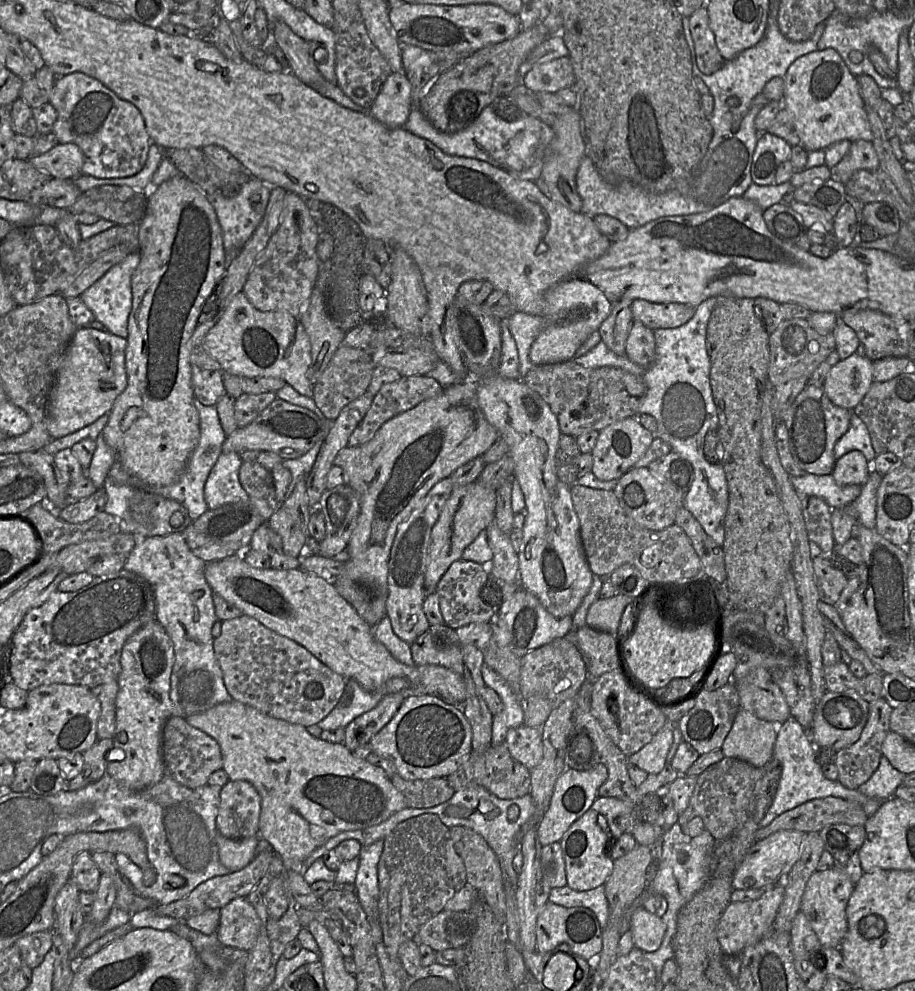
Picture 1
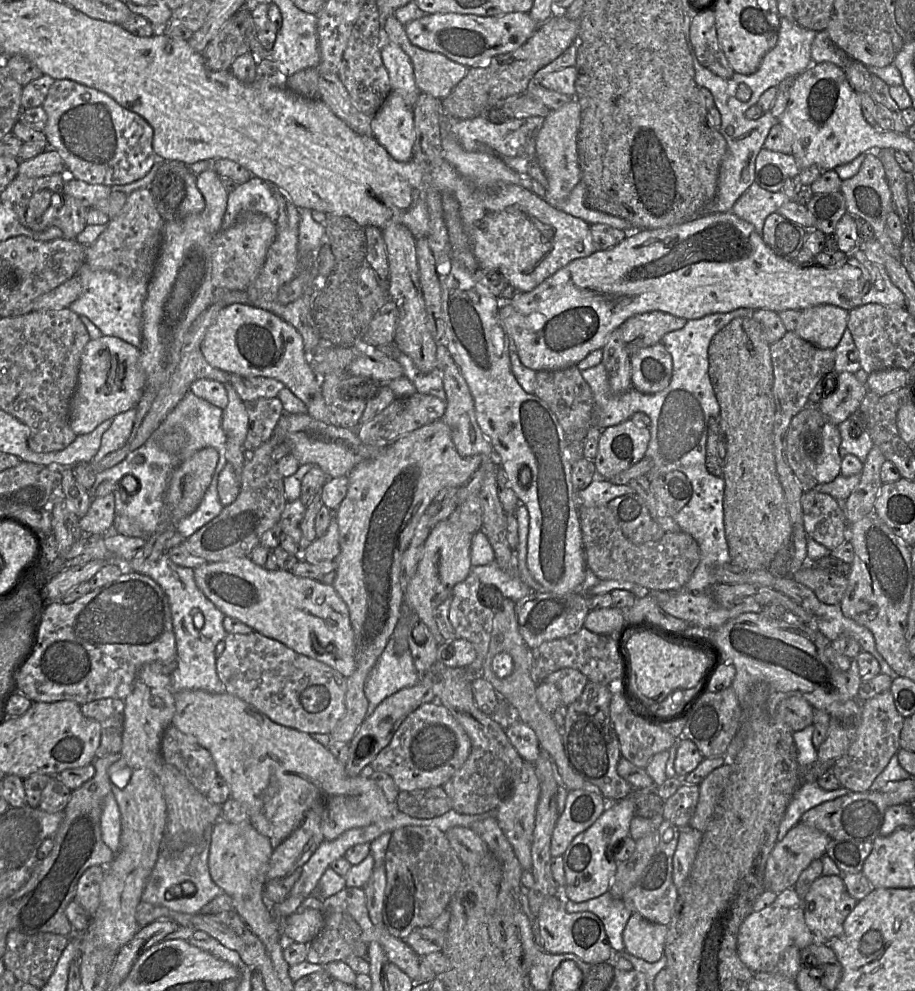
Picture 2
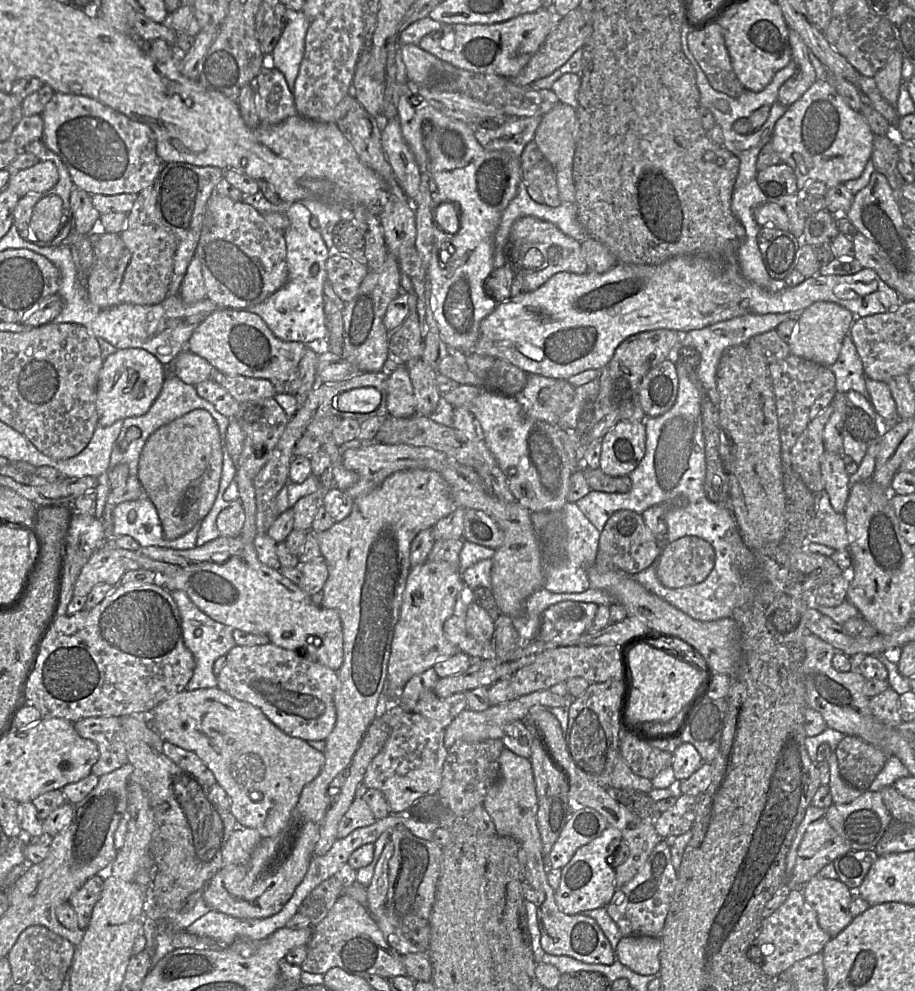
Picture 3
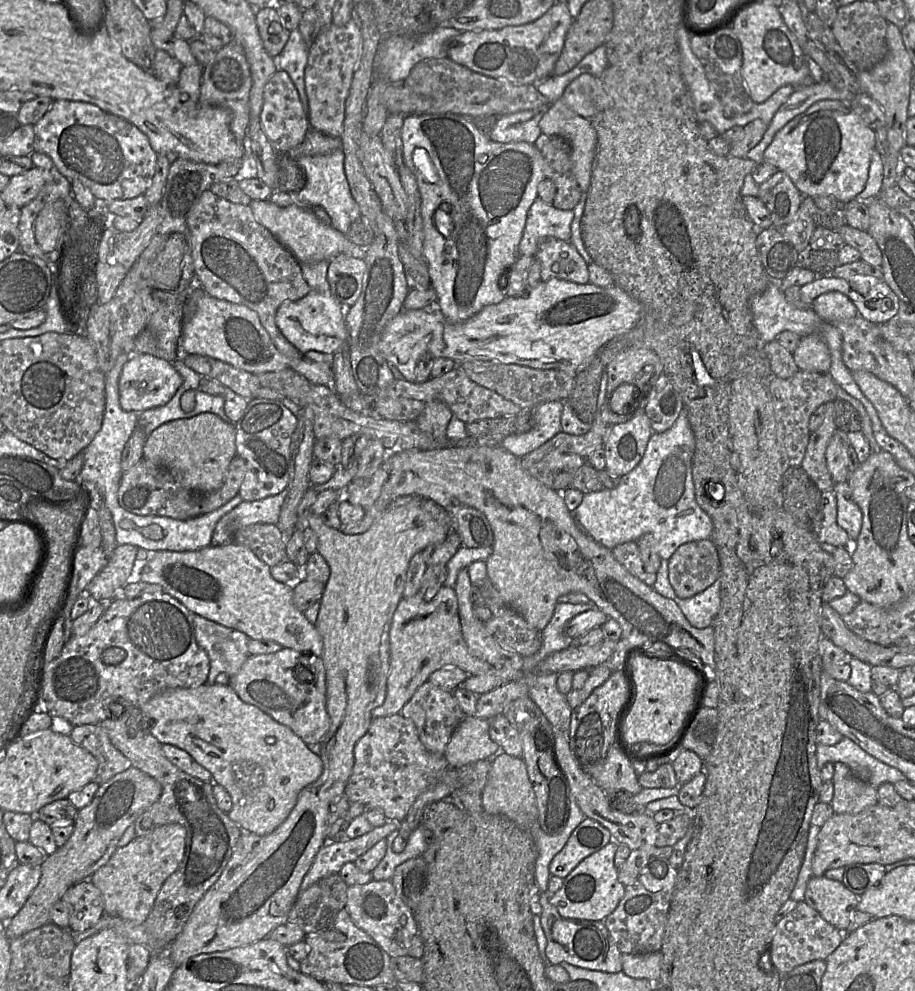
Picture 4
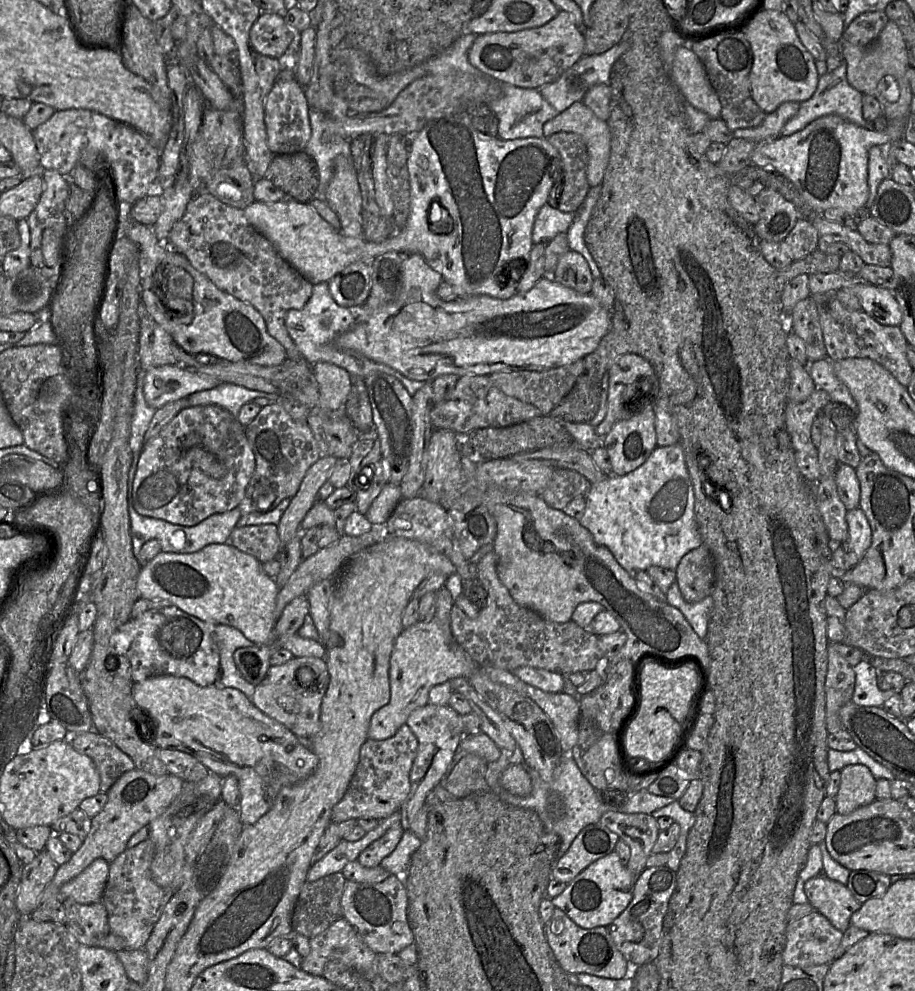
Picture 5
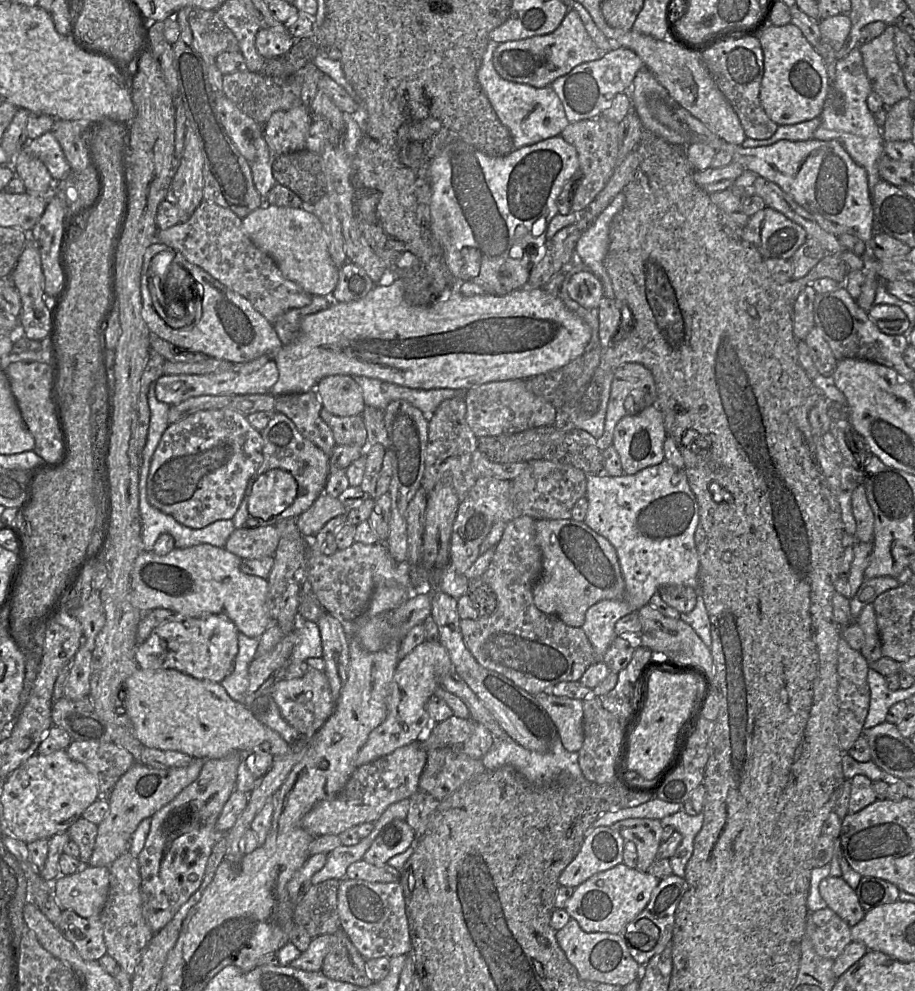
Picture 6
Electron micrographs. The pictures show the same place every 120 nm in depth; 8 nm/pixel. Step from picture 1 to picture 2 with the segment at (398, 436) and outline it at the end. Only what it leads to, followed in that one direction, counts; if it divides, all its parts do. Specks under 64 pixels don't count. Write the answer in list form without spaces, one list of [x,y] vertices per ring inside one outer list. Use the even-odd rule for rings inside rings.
[[[439,419],[427,425],[424,425],[412,432],[409,432],[403,436],[400,436],[399,438],[397,438],[392,442],[389,442],[385,446],[385,449],[378,456],[376,456],[373,459],[359,463],[348,473],[347,494],[343,499],[340,507],[335,512],[335,518],[337,520],[339,528],[340,555],[337,568],[328,582],[332,584],[332,586],[334,587],[338,595],[342,598],[342,600],[345,602],[348,608],[351,626],[354,632],[356,666],[354,672],[346,678],[345,713],[337,722],[333,730],[330,732],[329,736],[331,741],[345,742],[348,744],[351,741],[357,729],[359,728],[360,724],[367,716],[368,700],[364,693],[364,684],[371,669],[375,665],[377,659],[384,651],[388,643],[388,640],[392,636],[394,628],[400,618],[401,607],[404,602],[404,588],[402,587],[400,581],[401,559],[403,553],[409,546],[414,536],[415,529],[417,527],[420,518],[422,517],[423,514],[426,513],[428,507],[435,499],[436,495],[443,488],[446,487],[460,488],[463,484],[465,484],[469,480],[471,475],[474,473],[476,469],[479,468],[481,463],[482,463],[481,455],[463,457],[457,452],[454,443],[452,441],[451,429],[449,428],[448,425],[446,425],[446,423],[442,419]]]

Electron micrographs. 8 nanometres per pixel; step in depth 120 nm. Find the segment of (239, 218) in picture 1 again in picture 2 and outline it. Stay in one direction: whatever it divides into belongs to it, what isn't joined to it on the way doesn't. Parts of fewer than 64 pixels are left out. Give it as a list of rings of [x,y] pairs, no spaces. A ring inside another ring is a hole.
[[[255,176],[228,193],[221,230],[231,227],[239,215],[247,211],[265,214],[274,223],[278,217],[278,206],[270,184]]]

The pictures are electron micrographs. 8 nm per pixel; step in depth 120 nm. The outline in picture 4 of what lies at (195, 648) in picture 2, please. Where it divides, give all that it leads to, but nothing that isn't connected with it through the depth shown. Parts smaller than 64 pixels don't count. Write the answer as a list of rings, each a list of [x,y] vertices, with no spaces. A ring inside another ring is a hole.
[[[194,615],[195,635],[198,645],[205,650],[209,657],[210,669],[206,684],[216,683],[220,673],[230,678],[238,673],[248,657],[249,636],[239,630],[232,629],[200,615]]]

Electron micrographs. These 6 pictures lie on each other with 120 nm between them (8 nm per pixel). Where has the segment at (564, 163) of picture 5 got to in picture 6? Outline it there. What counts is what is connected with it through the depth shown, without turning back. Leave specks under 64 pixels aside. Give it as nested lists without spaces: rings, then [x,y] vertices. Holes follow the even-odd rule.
[[[604,117],[569,123],[560,135],[577,150],[581,178],[571,200],[572,212],[585,209],[603,190],[618,165],[621,124]]]

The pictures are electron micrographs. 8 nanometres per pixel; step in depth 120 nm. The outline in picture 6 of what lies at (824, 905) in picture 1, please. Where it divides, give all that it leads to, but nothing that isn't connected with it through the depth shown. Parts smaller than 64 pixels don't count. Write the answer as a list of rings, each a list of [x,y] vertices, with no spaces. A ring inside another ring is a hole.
[[[828,876],[821,880],[819,894],[827,908],[851,927],[859,923],[866,914],[855,889],[850,887],[842,877]]]

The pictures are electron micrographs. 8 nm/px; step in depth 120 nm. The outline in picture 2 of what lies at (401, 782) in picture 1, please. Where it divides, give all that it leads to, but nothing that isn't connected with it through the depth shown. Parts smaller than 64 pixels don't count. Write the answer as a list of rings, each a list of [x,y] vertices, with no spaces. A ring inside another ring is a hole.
[[[442,786],[399,791],[396,809],[414,818],[432,818],[451,809],[450,800]]]

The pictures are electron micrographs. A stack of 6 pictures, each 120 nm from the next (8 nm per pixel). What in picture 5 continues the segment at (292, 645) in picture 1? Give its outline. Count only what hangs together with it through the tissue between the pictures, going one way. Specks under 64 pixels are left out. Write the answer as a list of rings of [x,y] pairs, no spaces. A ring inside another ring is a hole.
[[[305,656],[305,657],[293,657],[282,665],[271,665],[265,678],[255,686],[255,691],[250,698],[250,701],[264,714],[270,718],[278,721],[293,732],[297,737],[312,738],[318,733],[321,727],[320,723],[320,708],[323,697],[326,693],[329,684],[329,672],[327,664],[324,659]],[[302,667],[310,667],[315,674],[315,681],[312,686],[304,687],[299,684],[296,679],[296,671]]]

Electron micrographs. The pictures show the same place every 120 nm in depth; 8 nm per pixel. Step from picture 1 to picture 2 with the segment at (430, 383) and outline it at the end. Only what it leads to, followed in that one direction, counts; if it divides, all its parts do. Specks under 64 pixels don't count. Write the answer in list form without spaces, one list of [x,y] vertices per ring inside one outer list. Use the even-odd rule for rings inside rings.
[[[416,392],[407,398],[395,398],[388,407],[372,420],[360,425],[357,435],[364,444],[386,446],[389,442],[396,440],[400,436],[442,419],[444,412],[444,401],[429,394]]]

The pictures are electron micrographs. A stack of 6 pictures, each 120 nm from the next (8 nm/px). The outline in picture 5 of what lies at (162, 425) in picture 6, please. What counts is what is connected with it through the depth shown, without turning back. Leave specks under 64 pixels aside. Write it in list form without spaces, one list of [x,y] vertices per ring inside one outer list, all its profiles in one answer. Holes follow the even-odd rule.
[[[138,370],[129,438],[129,445],[133,453],[133,459],[139,460],[144,446],[144,436],[155,411],[156,409],[150,407],[145,401],[143,392],[143,372]]]

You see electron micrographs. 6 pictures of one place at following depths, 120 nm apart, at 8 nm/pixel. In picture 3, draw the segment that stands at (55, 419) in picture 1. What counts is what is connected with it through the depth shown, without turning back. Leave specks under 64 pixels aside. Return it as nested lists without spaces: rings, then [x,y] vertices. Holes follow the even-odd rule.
[[[142,348],[117,349],[103,360],[97,385],[98,425],[109,426],[119,419],[145,414],[159,396],[166,368],[153,354]]]

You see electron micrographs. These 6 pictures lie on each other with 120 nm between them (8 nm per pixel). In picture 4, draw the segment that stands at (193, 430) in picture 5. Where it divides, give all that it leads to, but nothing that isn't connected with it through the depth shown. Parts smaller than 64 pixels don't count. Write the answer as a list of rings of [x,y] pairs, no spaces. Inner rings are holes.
[[[236,456],[230,463],[222,487],[212,493],[200,493],[184,487],[172,473],[142,458],[129,471],[123,473],[118,489],[118,502],[124,509],[137,515],[188,520],[219,509],[239,494],[245,472],[245,460]]]

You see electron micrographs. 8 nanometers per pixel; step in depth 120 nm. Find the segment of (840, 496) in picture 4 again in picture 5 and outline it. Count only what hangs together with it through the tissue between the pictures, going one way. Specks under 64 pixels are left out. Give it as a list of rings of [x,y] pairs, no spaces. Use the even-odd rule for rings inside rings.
[[[858,507],[846,514],[848,538],[842,543],[849,571],[856,566],[871,545],[872,529],[864,511]]]

